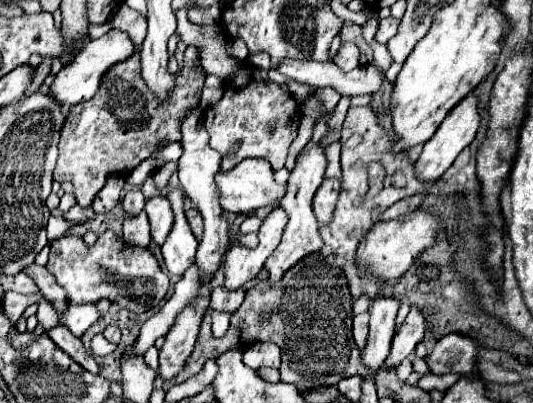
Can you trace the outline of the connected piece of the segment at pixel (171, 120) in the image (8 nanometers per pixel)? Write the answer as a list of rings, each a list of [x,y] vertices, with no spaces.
[[[187,46],[187,64],[177,72],[175,94],[171,94],[163,108],[155,98],[151,98],[151,92],[147,92],[139,66],[139,52],[111,66],[111,70],[103,74],[97,94],[83,104],[71,106],[65,116],[53,180],[71,182],[75,186],[79,206],[89,206],[111,174],[127,176],[145,158],[149,158],[159,138],[177,142],[181,138],[181,122],[185,114],[197,104],[197,86],[203,86],[205,74],[195,46]]]

